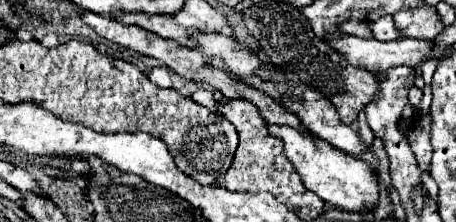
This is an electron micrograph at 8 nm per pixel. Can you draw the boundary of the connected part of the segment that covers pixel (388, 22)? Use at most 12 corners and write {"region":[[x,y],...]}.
{"region":[[392,16],[370,24],[376,40],[396,40],[398,30]]}

